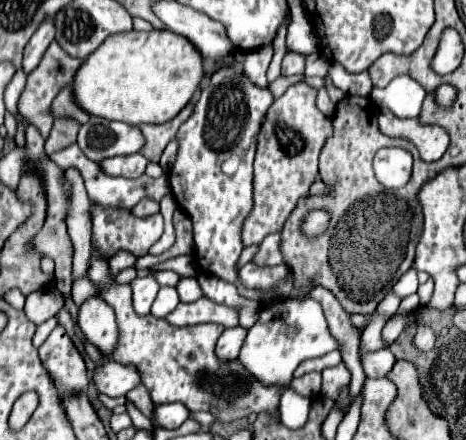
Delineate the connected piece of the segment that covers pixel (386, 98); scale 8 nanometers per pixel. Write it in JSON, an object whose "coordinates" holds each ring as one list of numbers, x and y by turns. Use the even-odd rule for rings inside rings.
{"coordinates":[[397,76,387,88,373,88,371,100,379,108,389,108,399,118,417,118,427,92,409,76]]}

